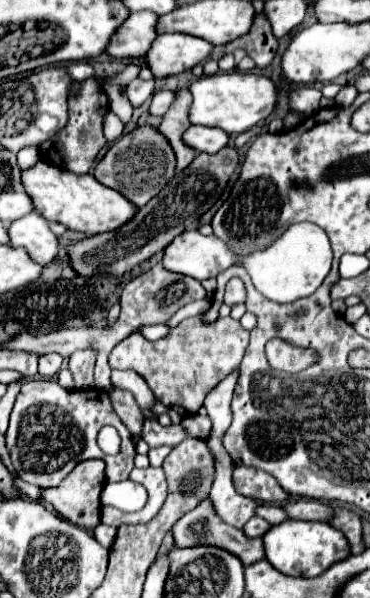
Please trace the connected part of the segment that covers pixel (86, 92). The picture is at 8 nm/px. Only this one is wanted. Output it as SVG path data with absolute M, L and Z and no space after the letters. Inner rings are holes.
M87 78L81 82L79 92L69 94L69 122L63 130L59 130L51 140L39 146L41 158L75 174L87 174L99 154L99 150L107 144L103 136L103 118L109 110L109 100L103 88L95 78Z

